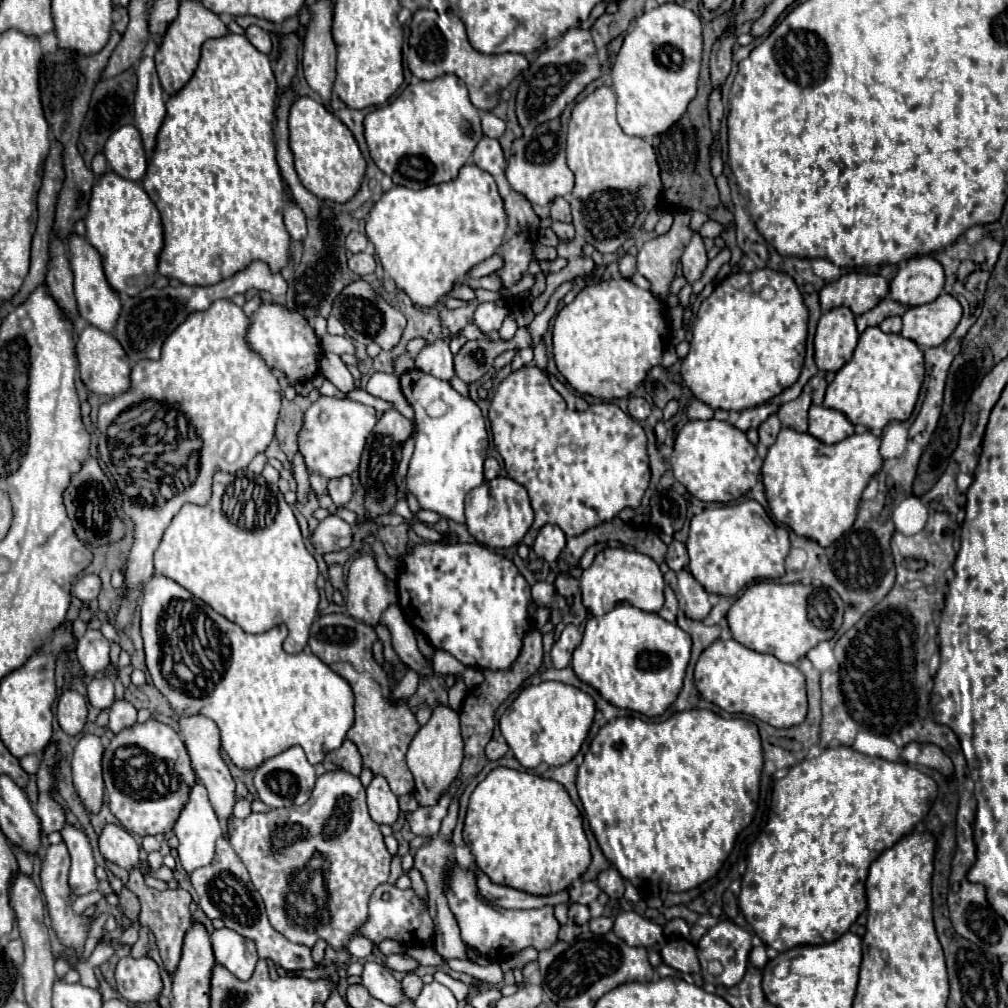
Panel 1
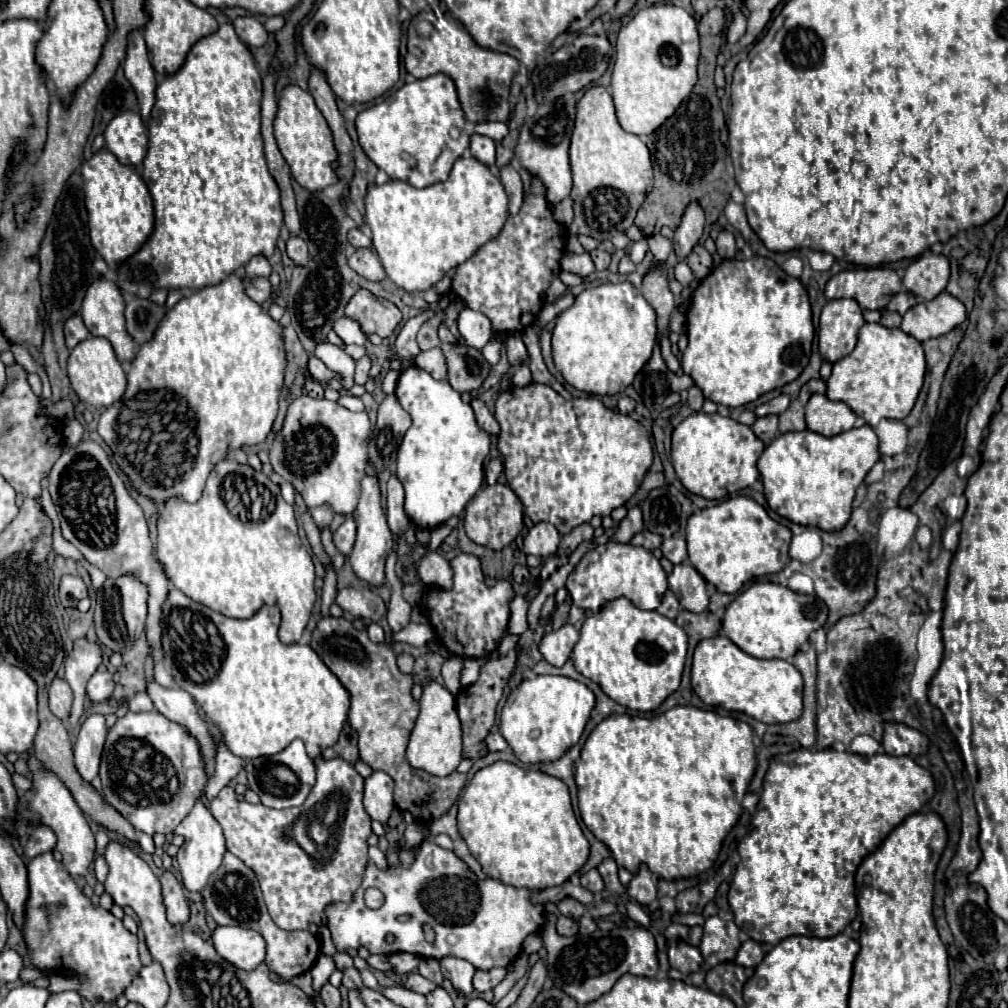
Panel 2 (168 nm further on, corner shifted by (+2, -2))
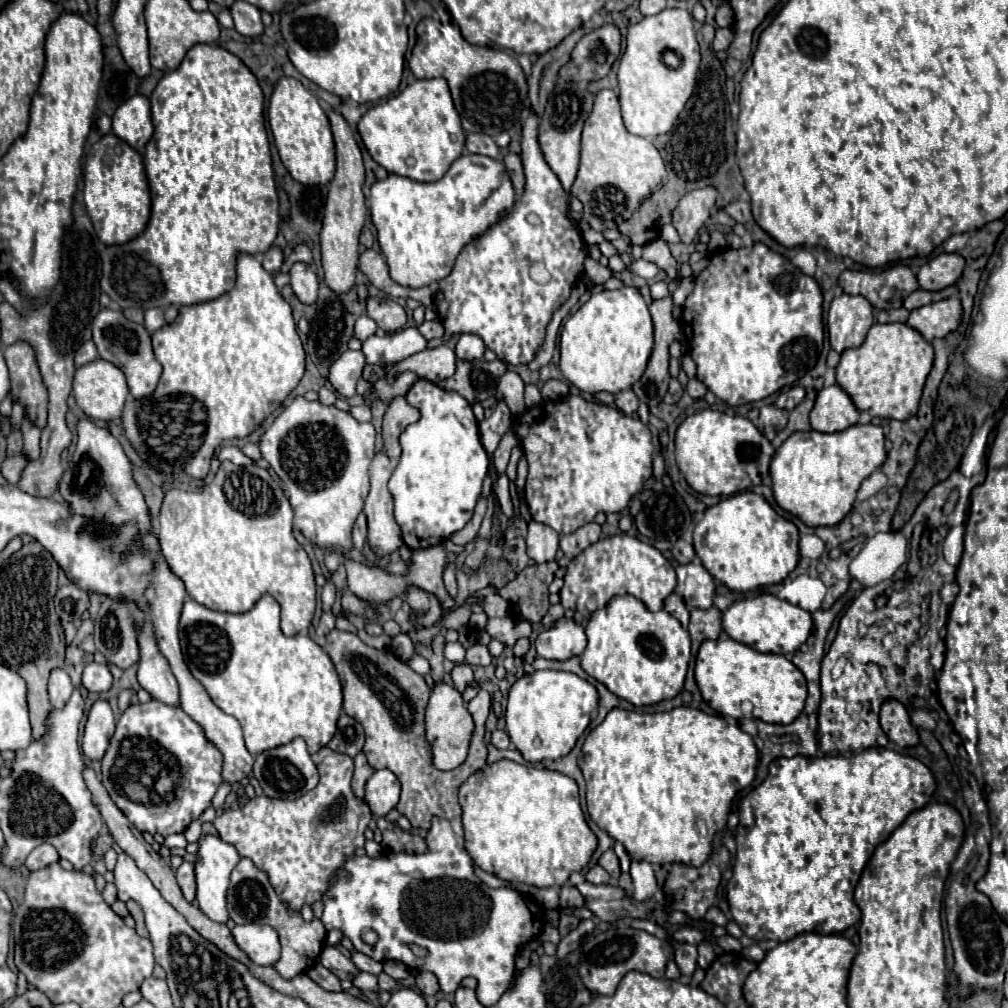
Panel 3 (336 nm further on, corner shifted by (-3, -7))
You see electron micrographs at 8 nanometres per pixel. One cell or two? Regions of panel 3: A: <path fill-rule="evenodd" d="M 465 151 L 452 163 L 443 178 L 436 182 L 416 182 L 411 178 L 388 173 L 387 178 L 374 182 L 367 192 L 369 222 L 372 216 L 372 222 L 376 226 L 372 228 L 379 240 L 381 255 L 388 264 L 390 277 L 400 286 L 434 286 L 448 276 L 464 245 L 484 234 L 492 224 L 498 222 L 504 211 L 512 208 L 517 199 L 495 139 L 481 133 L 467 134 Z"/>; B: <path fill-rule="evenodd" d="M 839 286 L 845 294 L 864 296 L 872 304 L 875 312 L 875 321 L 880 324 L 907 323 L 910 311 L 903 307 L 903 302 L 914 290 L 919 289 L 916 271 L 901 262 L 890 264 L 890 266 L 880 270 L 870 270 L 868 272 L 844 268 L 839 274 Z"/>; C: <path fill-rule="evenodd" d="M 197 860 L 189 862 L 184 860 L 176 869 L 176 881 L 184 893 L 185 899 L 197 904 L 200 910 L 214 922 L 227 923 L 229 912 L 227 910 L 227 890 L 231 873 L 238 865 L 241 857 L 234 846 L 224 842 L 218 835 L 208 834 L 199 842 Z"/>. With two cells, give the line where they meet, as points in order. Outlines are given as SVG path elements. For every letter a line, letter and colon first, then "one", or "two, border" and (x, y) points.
A: two, border (466, 152), (483, 155), (500, 158)
B: two, border (902, 307), (879, 309), (875, 312)
C: two, border (195, 862), (195, 882), (195, 902)

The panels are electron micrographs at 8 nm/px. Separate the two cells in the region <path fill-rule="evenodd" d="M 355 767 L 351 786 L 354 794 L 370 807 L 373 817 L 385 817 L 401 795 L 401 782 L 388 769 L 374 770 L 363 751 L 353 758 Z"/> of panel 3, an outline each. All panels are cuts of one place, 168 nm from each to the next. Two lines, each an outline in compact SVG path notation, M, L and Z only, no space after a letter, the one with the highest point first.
M363 751L359 752L359 754L353 758L353 761L355 767L351 780L352 790L356 797L365 801L365 784L375 770L368 764L366 755L364 755Z
M388 769L375 770L365 784L365 802L373 817L385 817L401 795L401 782Z

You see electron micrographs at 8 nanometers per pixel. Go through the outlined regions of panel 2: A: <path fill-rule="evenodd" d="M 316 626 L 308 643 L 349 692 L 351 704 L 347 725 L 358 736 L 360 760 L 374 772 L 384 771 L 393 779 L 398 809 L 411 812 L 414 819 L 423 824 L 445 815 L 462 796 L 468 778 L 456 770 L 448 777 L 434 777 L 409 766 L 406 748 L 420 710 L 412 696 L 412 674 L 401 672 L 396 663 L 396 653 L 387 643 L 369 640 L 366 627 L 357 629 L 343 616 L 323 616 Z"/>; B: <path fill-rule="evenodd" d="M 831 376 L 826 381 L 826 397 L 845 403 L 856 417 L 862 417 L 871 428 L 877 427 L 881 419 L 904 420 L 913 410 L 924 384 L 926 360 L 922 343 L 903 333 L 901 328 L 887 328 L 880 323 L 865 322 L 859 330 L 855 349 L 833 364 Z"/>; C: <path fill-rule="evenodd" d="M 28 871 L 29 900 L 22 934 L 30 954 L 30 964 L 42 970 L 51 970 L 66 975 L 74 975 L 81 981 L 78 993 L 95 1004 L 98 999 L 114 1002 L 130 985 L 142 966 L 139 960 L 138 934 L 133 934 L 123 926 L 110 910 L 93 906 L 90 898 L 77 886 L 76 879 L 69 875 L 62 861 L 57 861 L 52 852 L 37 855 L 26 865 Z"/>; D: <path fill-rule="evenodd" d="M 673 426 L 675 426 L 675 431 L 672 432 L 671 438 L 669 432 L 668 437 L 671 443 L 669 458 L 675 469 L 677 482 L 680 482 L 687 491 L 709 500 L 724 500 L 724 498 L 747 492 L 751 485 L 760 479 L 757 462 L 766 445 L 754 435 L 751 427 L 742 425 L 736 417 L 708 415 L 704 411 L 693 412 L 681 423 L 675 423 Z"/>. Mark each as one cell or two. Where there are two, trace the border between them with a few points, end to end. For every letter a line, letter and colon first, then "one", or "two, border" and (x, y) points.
A: one
B: one
C: one
D: one

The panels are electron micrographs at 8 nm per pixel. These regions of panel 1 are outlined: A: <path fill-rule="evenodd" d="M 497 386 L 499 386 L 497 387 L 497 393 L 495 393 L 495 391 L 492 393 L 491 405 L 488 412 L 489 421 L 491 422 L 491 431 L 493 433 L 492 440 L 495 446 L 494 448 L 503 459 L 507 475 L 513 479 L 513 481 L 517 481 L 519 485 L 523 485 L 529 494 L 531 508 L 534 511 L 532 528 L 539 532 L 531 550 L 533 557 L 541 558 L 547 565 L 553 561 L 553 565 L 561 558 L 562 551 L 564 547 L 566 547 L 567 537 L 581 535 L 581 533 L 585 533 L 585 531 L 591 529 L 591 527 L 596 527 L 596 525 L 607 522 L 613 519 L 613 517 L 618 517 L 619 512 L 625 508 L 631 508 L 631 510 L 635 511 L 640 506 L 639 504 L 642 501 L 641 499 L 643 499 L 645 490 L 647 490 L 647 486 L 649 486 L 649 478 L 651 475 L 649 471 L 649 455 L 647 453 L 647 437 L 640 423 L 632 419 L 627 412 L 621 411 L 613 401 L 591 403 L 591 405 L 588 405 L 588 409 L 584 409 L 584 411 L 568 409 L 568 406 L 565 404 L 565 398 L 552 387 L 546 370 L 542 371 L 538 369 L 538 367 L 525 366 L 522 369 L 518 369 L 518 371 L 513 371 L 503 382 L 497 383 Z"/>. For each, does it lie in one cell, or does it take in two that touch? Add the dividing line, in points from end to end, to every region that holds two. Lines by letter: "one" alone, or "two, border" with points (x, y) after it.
A: two, border (538, 530), (546, 522), (551, 522), (566, 537)

